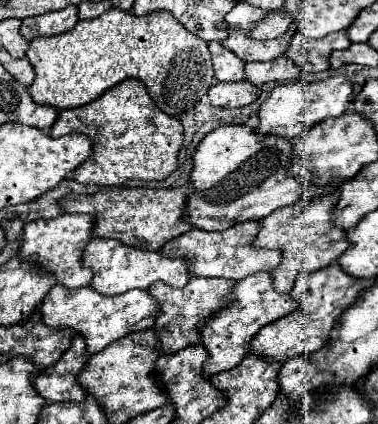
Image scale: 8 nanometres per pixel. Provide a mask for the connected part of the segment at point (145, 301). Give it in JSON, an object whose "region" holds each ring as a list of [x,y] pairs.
{"region":[[[53,286],[39,306],[41,320],[53,328],[73,328],[87,338],[87,352],[97,354],[109,344],[121,340],[129,332],[145,330],[155,324],[159,306],[147,290],[131,290],[121,296],[103,296],[91,286],[79,290],[65,290],[65,286]]]}

